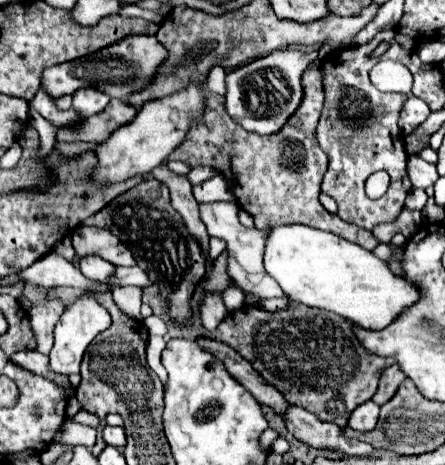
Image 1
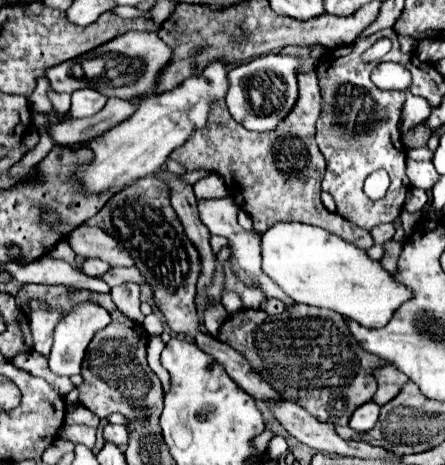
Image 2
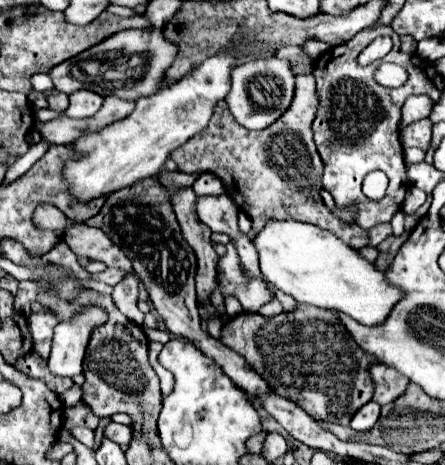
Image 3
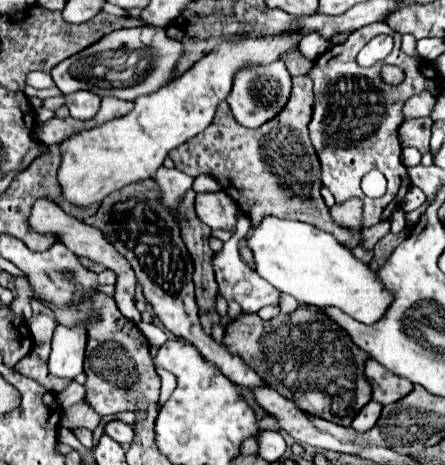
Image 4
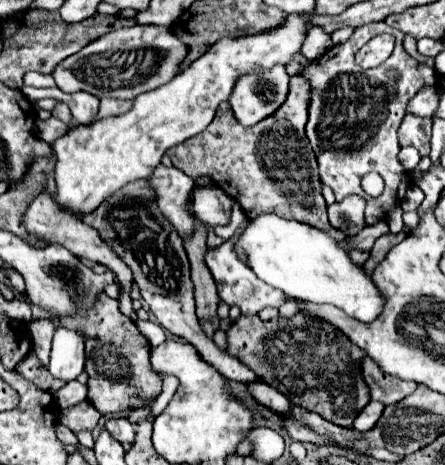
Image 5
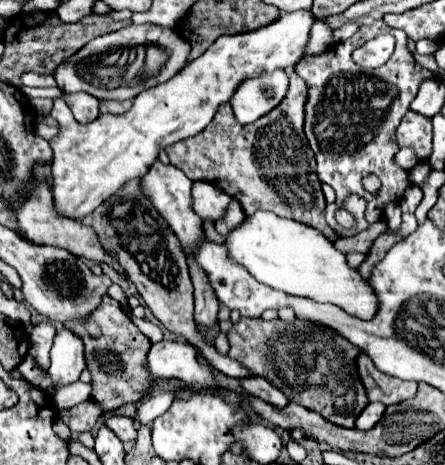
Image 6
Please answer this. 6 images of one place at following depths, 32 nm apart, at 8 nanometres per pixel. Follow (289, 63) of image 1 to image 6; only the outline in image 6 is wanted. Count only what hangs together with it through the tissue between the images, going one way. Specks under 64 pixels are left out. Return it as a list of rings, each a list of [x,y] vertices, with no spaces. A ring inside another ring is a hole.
[[[276,70],[270,76],[252,78],[240,84],[230,104],[240,124],[254,122],[282,102],[288,92],[288,76],[284,70]]]

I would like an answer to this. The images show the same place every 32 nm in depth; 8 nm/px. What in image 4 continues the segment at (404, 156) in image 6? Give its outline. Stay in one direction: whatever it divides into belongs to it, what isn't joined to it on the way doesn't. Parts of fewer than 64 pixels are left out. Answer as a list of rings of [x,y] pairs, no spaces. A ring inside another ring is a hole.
[[[405,147],[401,152],[401,160],[405,167],[413,167],[420,164],[422,154],[414,147]]]

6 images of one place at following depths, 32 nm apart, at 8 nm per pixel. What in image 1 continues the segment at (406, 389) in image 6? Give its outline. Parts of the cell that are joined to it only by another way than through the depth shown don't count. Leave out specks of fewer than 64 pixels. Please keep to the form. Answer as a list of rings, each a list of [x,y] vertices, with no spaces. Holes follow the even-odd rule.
[[[396,364],[384,368],[384,372],[380,374],[378,392],[374,394],[372,400],[374,400],[378,406],[386,404],[388,400],[392,400],[392,396],[398,392],[398,388],[400,388],[400,384],[402,384],[404,380],[406,380],[406,376],[404,376],[404,372],[402,372],[400,368],[396,368]]]

